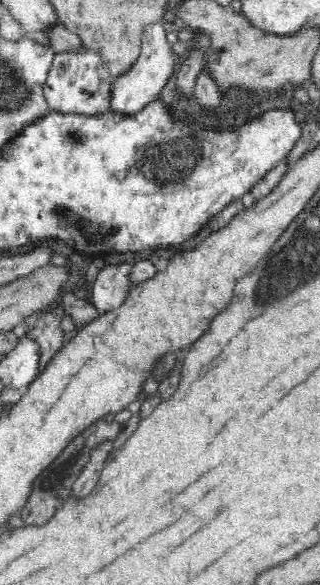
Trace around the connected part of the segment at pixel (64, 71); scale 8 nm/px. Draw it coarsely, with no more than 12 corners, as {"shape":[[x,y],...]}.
{"shape":[[59,51],[45,82],[51,111],[109,112],[101,53]]}

